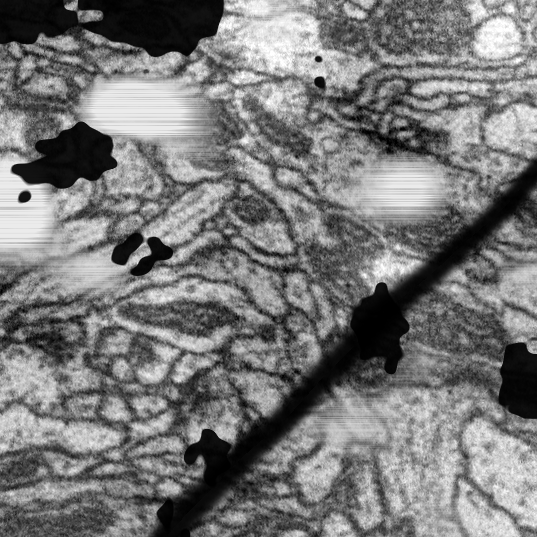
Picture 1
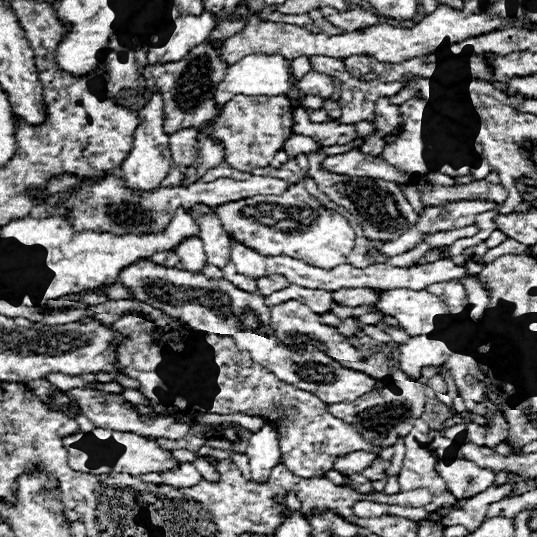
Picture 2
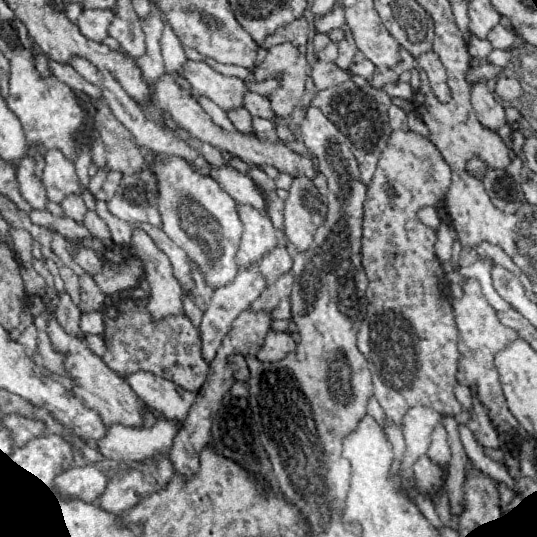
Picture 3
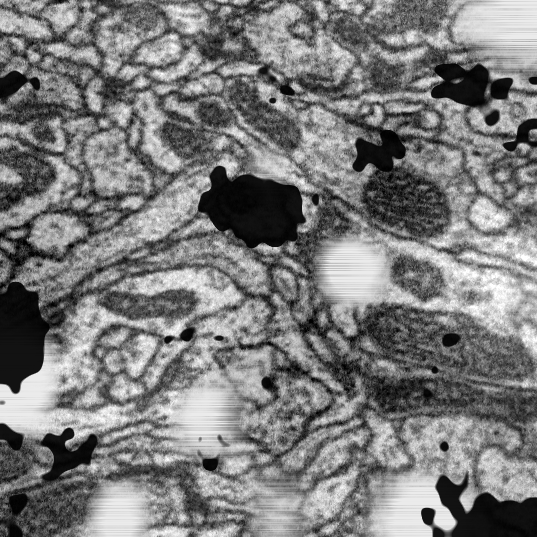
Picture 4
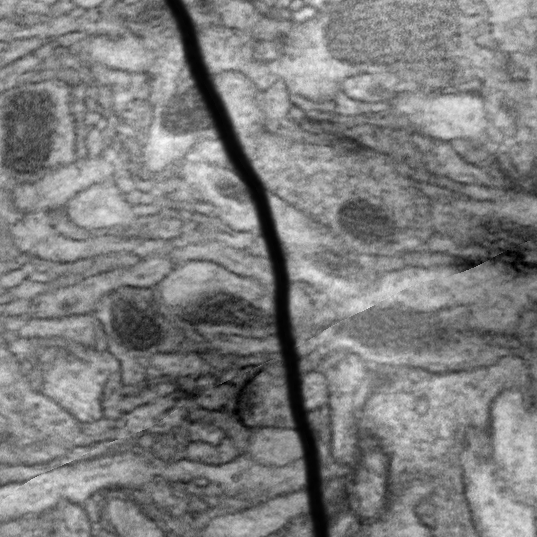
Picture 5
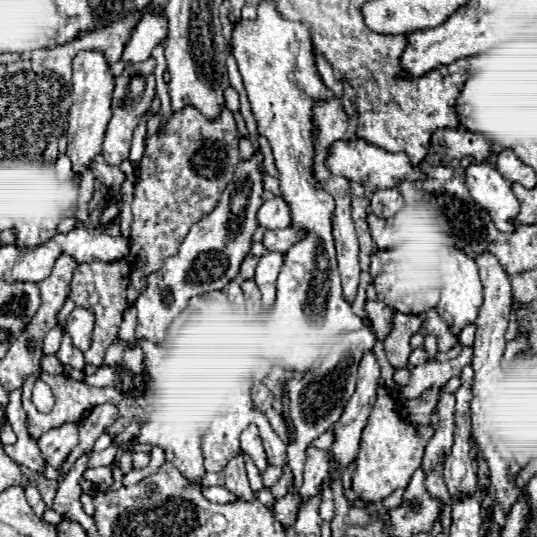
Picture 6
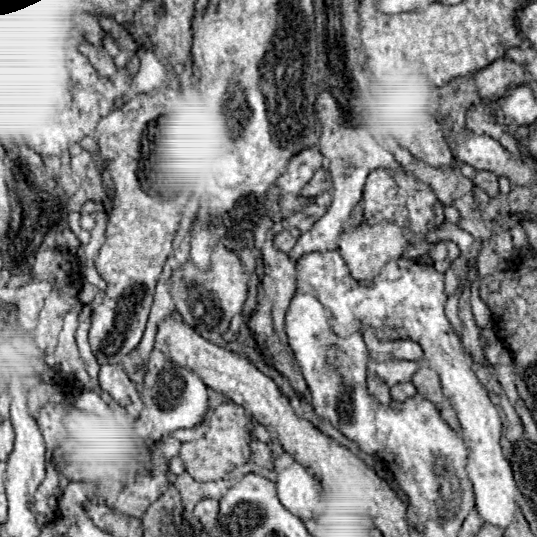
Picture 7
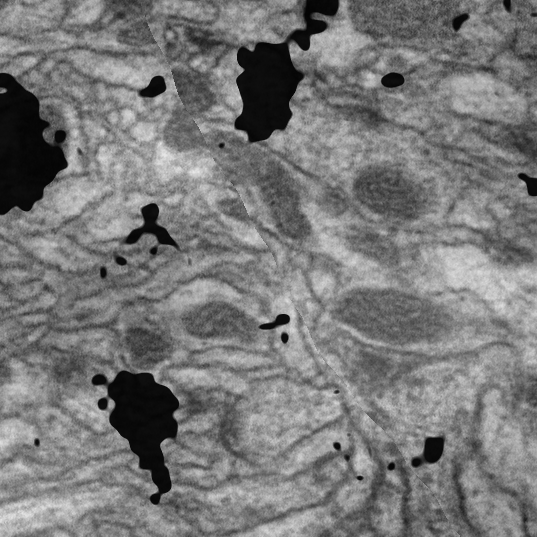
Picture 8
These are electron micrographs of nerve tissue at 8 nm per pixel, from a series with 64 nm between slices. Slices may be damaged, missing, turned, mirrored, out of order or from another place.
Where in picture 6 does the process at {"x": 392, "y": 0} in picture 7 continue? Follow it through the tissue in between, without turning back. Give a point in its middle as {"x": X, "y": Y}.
{"x": 422, "y": 0}

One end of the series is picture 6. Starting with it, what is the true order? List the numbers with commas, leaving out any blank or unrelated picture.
6, 2, 5, 8, 3, 1, 4, 7

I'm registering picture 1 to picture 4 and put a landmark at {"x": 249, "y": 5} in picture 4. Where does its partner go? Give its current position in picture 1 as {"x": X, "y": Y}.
{"x": 257, "y": 13}

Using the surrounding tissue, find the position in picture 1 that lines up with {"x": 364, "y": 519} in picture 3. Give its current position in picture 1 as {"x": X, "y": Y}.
{"x": 512, "y": 303}

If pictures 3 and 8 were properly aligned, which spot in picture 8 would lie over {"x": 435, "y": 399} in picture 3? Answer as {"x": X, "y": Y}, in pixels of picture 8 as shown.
{"x": 458, "y": 183}

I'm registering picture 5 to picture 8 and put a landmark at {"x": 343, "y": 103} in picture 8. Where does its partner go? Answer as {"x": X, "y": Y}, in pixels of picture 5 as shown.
{"x": 321, "y": 130}

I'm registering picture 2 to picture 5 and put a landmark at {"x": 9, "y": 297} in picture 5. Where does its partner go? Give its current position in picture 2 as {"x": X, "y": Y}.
{"x": 498, "y": 220}

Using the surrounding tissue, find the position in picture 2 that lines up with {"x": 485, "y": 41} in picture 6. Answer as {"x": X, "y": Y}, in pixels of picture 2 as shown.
{"x": 19, "y": 51}

